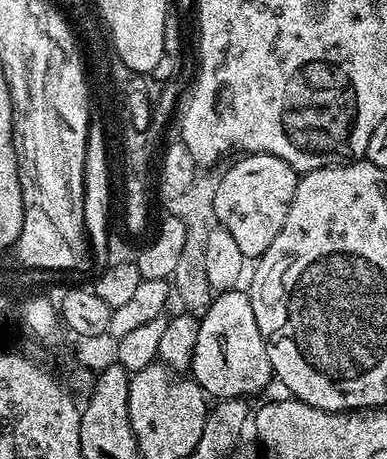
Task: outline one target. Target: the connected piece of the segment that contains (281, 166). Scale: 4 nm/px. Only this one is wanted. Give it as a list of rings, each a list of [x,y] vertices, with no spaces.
[[[250,153],[239,158],[225,173],[219,174],[214,193],[213,215],[219,228],[230,231],[245,259],[258,259],[274,243],[274,235],[282,231],[298,174],[282,159],[269,153]]]

